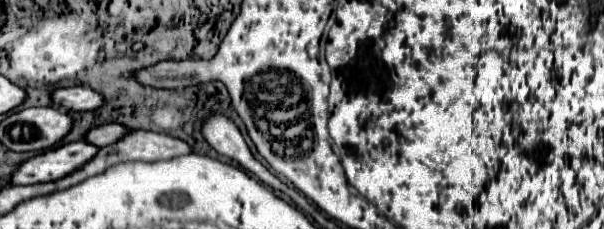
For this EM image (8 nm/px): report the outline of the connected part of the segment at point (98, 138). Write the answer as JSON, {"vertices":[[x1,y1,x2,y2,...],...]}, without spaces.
{"vertices":[[99,125,99,127,91,127,87,133,85,133,85,141,91,143,91,145,97,145,97,147,103,147,103,145,111,145,115,141,119,141,129,129,123,127,123,125]]}

